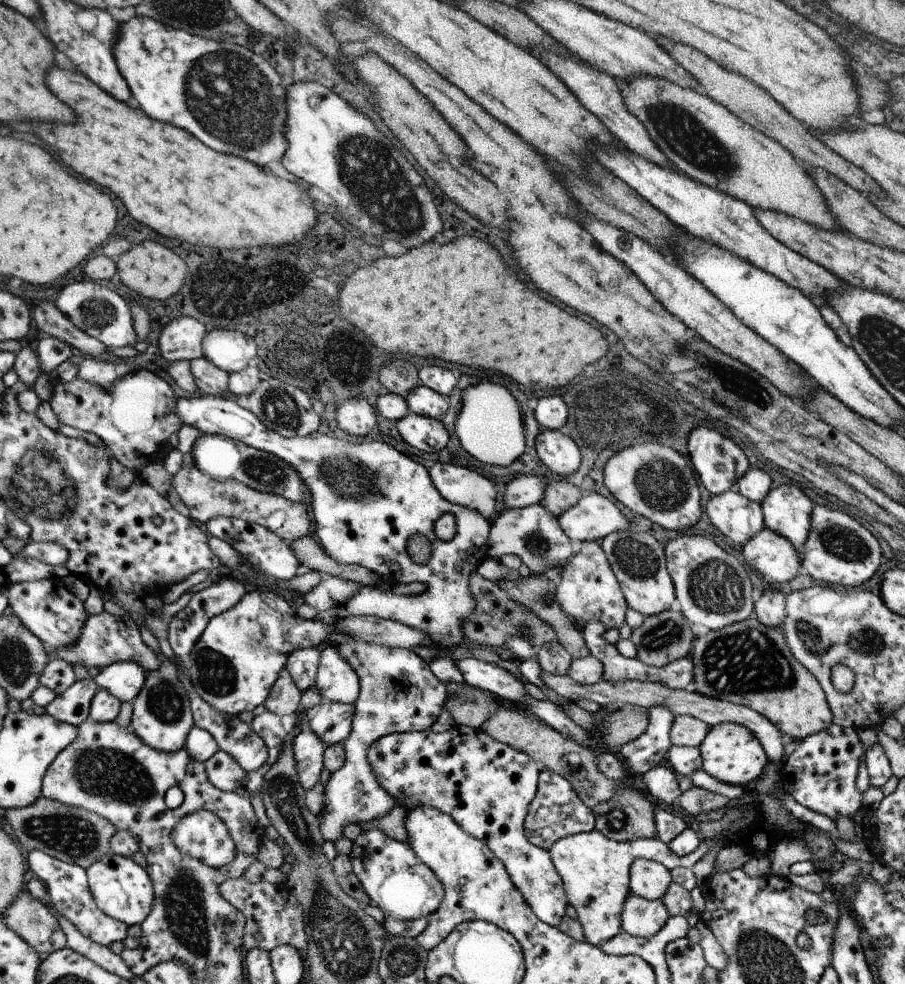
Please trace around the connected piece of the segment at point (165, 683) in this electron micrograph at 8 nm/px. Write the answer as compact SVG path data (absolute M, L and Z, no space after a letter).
M164 657L159 668L147 672L147 683L132 704L132 722L129 727L147 746L158 751L172 753L184 749L188 734L195 727L191 714L189 692L178 680L176 668Z

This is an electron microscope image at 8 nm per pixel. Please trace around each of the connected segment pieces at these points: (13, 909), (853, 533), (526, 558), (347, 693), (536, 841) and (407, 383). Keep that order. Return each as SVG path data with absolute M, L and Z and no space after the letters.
M23 891L1 918L18 940L26 942L41 956L52 955L67 947L61 920L44 900L35 899L28 891Z
M813 506L811 532L806 540L805 552L800 555L802 572L820 582L834 586L862 585L880 566L880 544L856 520L826 506Z
M539 503L520 509L506 509L493 522L490 531L489 552L494 557L513 554L522 560L526 570L532 573L549 573L551 569L566 565L568 558L573 556L571 539L562 531L559 521L549 514Z
M334 646L326 648L319 661L315 686L322 701L354 705L359 699L359 677L351 665L335 650Z
M542 770L537 788L523 825L526 839L531 844L548 851L560 838L595 829L593 811L578 797L566 778L549 770Z
M394 360L380 370L380 382L390 393L406 397L420 386L416 368L408 360Z

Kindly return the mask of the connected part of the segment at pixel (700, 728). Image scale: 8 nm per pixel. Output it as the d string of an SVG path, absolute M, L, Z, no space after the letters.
M676 715L670 730L671 744L699 748L710 728L702 720L689 715Z

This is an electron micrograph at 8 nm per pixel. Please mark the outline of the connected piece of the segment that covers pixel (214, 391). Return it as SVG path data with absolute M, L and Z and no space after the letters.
M205 357L191 361L191 374L196 387L203 395L223 396L228 392L230 374L212 365Z

